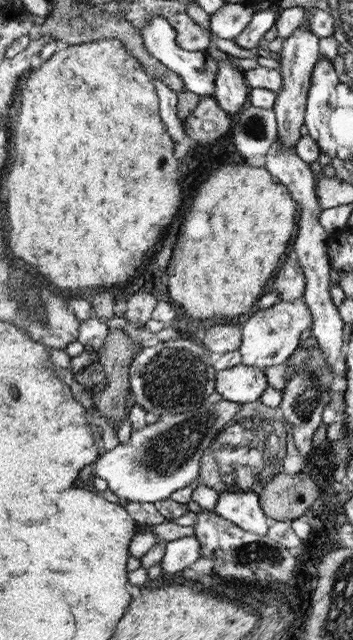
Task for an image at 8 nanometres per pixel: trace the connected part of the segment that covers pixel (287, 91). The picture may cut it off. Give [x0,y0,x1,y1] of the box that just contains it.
[272,25,322,147]

